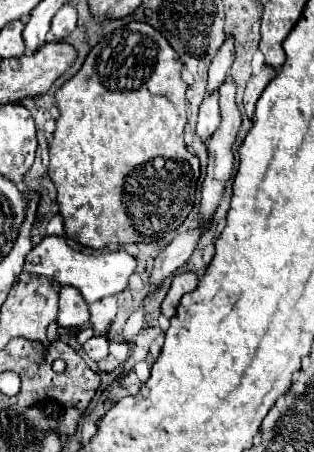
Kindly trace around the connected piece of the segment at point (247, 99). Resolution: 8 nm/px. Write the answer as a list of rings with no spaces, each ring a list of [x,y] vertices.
[[[263,66],[263,70],[257,74],[257,76],[251,76],[247,86],[245,86],[245,94],[243,94],[243,106],[245,106],[245,112],[249,118],[253,118],[255,114],[255,104],[261,96],[261,92],[265,90],[265,86],[275,78],[277,70],[273,66]]]

